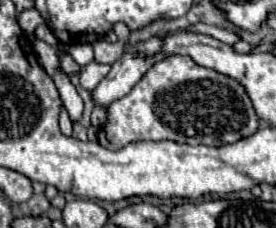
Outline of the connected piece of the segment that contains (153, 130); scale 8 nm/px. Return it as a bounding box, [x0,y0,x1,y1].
[98,56,260,150]

